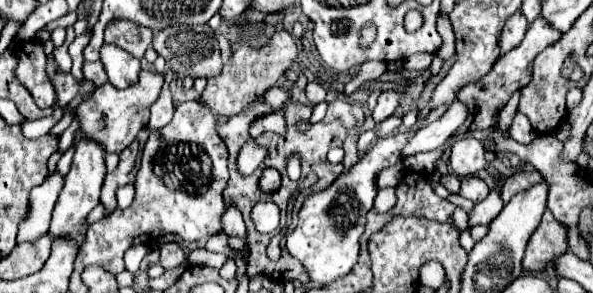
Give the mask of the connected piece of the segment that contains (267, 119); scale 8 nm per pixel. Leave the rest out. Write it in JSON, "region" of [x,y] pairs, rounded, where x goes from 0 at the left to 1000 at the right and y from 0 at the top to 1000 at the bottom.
{"region":[[[464,379],[464,386],[454,386],[454,392],[437,399],[433,413],[427,413],[420,454],[433,461],[433,454],[444,454],[444,447],[477,454],[481,447],[481,392],[477,392],[477,379]]]}

